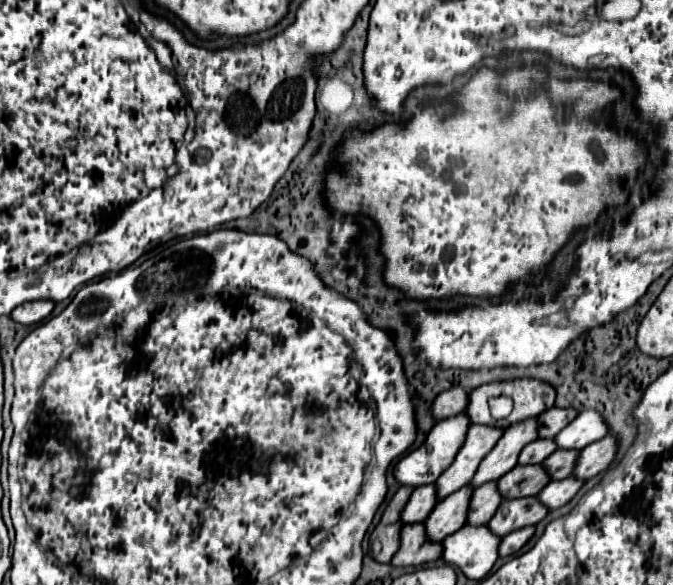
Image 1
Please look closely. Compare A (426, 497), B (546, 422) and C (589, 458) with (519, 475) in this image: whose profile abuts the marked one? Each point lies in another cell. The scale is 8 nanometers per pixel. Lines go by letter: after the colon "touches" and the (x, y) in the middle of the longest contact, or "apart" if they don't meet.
A: apart
B: apart
C: apart

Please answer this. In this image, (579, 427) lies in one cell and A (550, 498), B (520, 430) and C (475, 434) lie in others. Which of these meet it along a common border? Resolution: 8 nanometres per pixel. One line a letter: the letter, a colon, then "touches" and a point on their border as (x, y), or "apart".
A: apart
B: apart
C: apart

